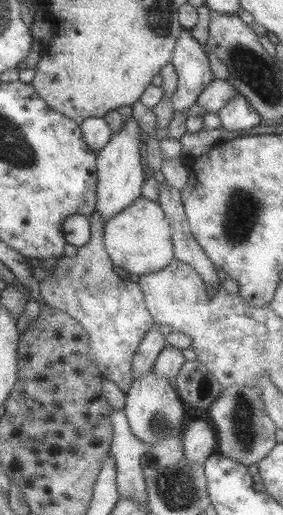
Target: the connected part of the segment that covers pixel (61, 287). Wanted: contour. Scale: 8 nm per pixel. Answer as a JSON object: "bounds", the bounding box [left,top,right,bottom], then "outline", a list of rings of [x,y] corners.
{"bounds":[39,212,154,393],"outline":[[[93,212],[89,215],[89,240],[85,246],[77,247],[73,257],[61,257],[54,264],[53,271],[39,280],[39,292],[44,304],[53,306],[65,315],[77,320],[77,324],[87,332],[89,336],[89,350],[93,356],[93,362],[102,378],[114,382],[120,391],[126,393],[131,386],[131,360],[139,341],[149,331],[154,323],[149,311],[145,308],[143,293],[139,290],[138,283],[132,283],[129,279],[123,280],[115,272],[109,255],[106,253],[102,239],[103,218]]]}

